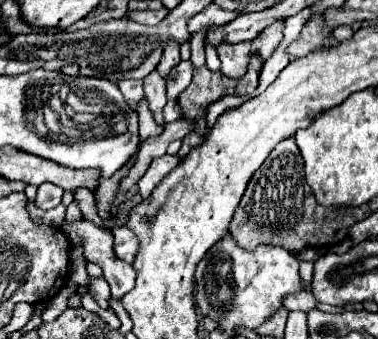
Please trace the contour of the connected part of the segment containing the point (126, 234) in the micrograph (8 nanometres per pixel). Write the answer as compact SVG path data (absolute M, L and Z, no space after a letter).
M117 226L117 228L113 228L113 238L115 238L113 250L115 250L117 258L121 258L121 260L125 260L125 262L131 264L135 260L137 250L139 250L137 236L129 228Z

